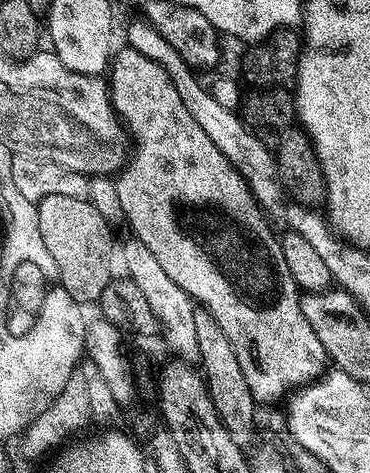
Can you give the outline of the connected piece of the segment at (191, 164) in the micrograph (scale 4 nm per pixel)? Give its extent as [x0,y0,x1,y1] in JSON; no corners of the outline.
[107,48,327,403]

